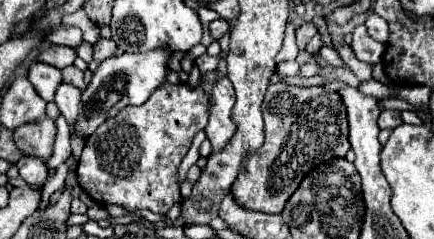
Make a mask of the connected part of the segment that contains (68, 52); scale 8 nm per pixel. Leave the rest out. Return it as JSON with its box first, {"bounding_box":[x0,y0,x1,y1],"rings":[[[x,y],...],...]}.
{"bounding_box":[38,45,78,69],"rings":[[[52,45],[52,47],[46,47],[46,49],[38,55],[38,59],[40,59],[42,63],[54,65],[54,67],[58,67],[58,69],[64,69],[64,67],[72,65],[76,57],[78,57],[78,55],[76,55],[76,49],[64,47],[64,45]]]}

